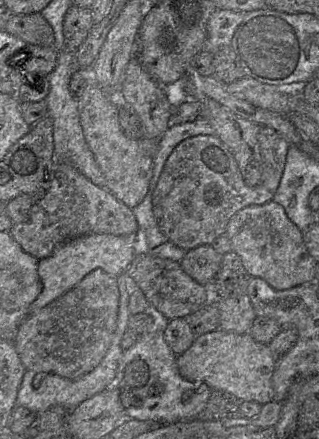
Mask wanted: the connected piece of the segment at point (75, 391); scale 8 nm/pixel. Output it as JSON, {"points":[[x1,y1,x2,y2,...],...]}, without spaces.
{"points":[[116,276,115,279,119,294,117,326,110,346,103,358,93,369,75,379,69,379,51,373,26,370,18,390,16,405,26,407,37,414,55,406,60,406,69,411,104,388,109,387,112,383,115,383,119,360,123,354,121,339,128,328,128,320,131,315,128,310,128,292,125,280,120,280,119,276]]}

